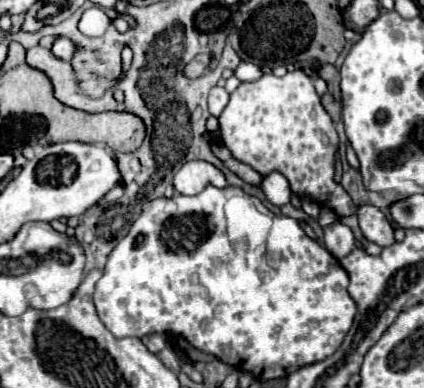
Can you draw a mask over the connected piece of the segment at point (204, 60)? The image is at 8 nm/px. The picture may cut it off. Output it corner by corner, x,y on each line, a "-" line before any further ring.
203,52
203,54
195,56
195,58
187,64
187,68
183,70
183,74
187,74
189,78
199,78
199,76
203,76
203,74
207,72
209,64
211,64
211,54
209,54
209,52

